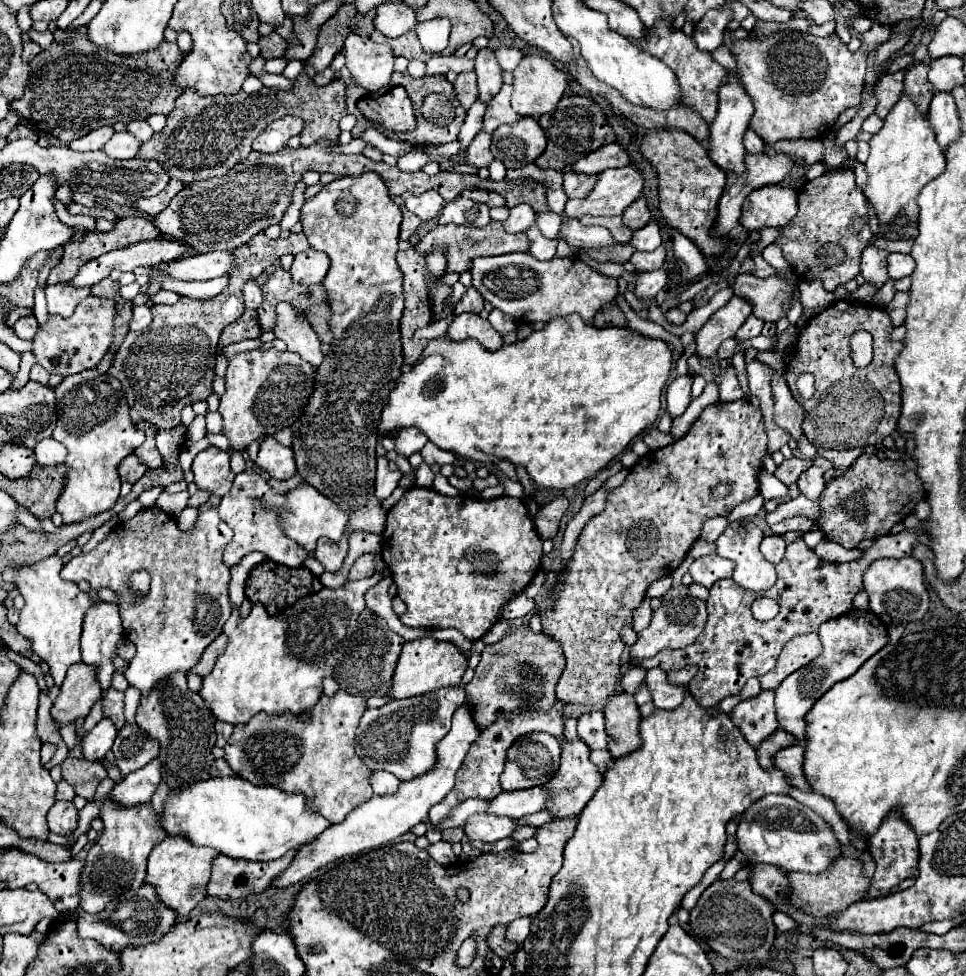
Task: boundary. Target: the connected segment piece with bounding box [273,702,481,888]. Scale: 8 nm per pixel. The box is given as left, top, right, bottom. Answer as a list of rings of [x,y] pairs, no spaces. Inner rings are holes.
[[[465,702],[453,714],[453,726],[447,732],[447,736],[435,746],[437,762],[435,762],[435,766],[429,772],[425,772],[425,774],[421,774],[421,776],[417,776],[413,780],[401,782],[399,790],[393,796],[389,796],[389,794],[387,796],[373,794],[367,802],[363,802],[357,808],[353,808],[343,822],[329,826],[325,832],[321,832],[321,836],[317,836],[317,840],[305,844],[297,852],[293,864],[273,882],[273,886],[285,888],[285,886],[297,884],[303,878],[307,878],[309,874],[313,874],[315,870],[323,868],[325,864],[335,862],[337,858],[353,856],[353,854],[359,854],[363,850],[381,848],[381,846],[389,844],[391,840],[399,838],[401,834],[409,832],[415,824],[425,822],[429,808],[433,804],[441,802],[451,792],[453,782],[455,782],[455,772],[459,770],[465,754],[469,752],[471,744],[477,740],[479,734],[481,734],[481,728],[477,726],[477,722],[473,718],[473,708],[471,708],[469,702]]]

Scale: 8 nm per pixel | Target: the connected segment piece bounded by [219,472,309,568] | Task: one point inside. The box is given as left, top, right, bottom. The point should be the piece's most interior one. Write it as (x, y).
(251, 507)

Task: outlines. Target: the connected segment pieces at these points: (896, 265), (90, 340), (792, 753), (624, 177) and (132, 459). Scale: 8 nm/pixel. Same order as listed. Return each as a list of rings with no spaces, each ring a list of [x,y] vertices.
[[[891,252],[887,256],[889,262],[889,276],[893,280],[899,280],[903,276],[911,276],[913,268],[915,268],[915,260],[909,254],[901,254],[901,252]]]
[[[87,296],[69,318],[49,314],[47,322],[39,326],[37,334],[31,340],[31,352],[49,374],[69,376],[87,368],[95,368],[113,342],[113,318],[115,300],[99,300],[95,296]]]
[[[795,744],[795,746],[783,748],[781,752],[777,752],[773,756],[773,764],[787,776],[791,786],[795,786],[803,792],[811,790],[805,780],[805,774],[803,774],[803,746]]]
[[[635,166],[611,168],[599,174],[593,192],[583,200],[569,200],[565,216],[619,216],[643,192],[645,180]]]
[[[129,454],[129,456],[121,462],[121,466],[119,466],[121,480],[123,480],[123,482],[129,482],[129,484],[137,482],[137,480],[145,474],[145,470],[147,470],[147,466],[145,466],[135,454]]]

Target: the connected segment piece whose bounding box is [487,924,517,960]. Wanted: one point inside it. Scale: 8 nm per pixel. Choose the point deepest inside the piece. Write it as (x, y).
(496, 941)

